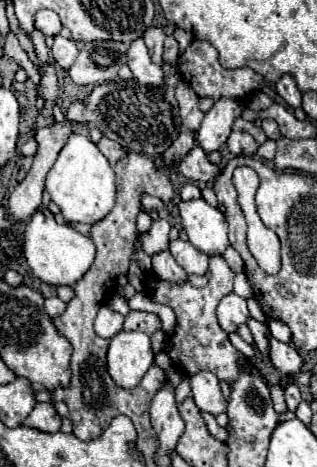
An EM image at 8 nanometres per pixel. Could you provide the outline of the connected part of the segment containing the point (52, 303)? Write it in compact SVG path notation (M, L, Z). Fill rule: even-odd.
M52 296L52 298L46 298L44 308L46 308L46 312L48 312L52 318L56 318L56 316L60 316L60 314L66 310L66 302L62 302L58 296Z

